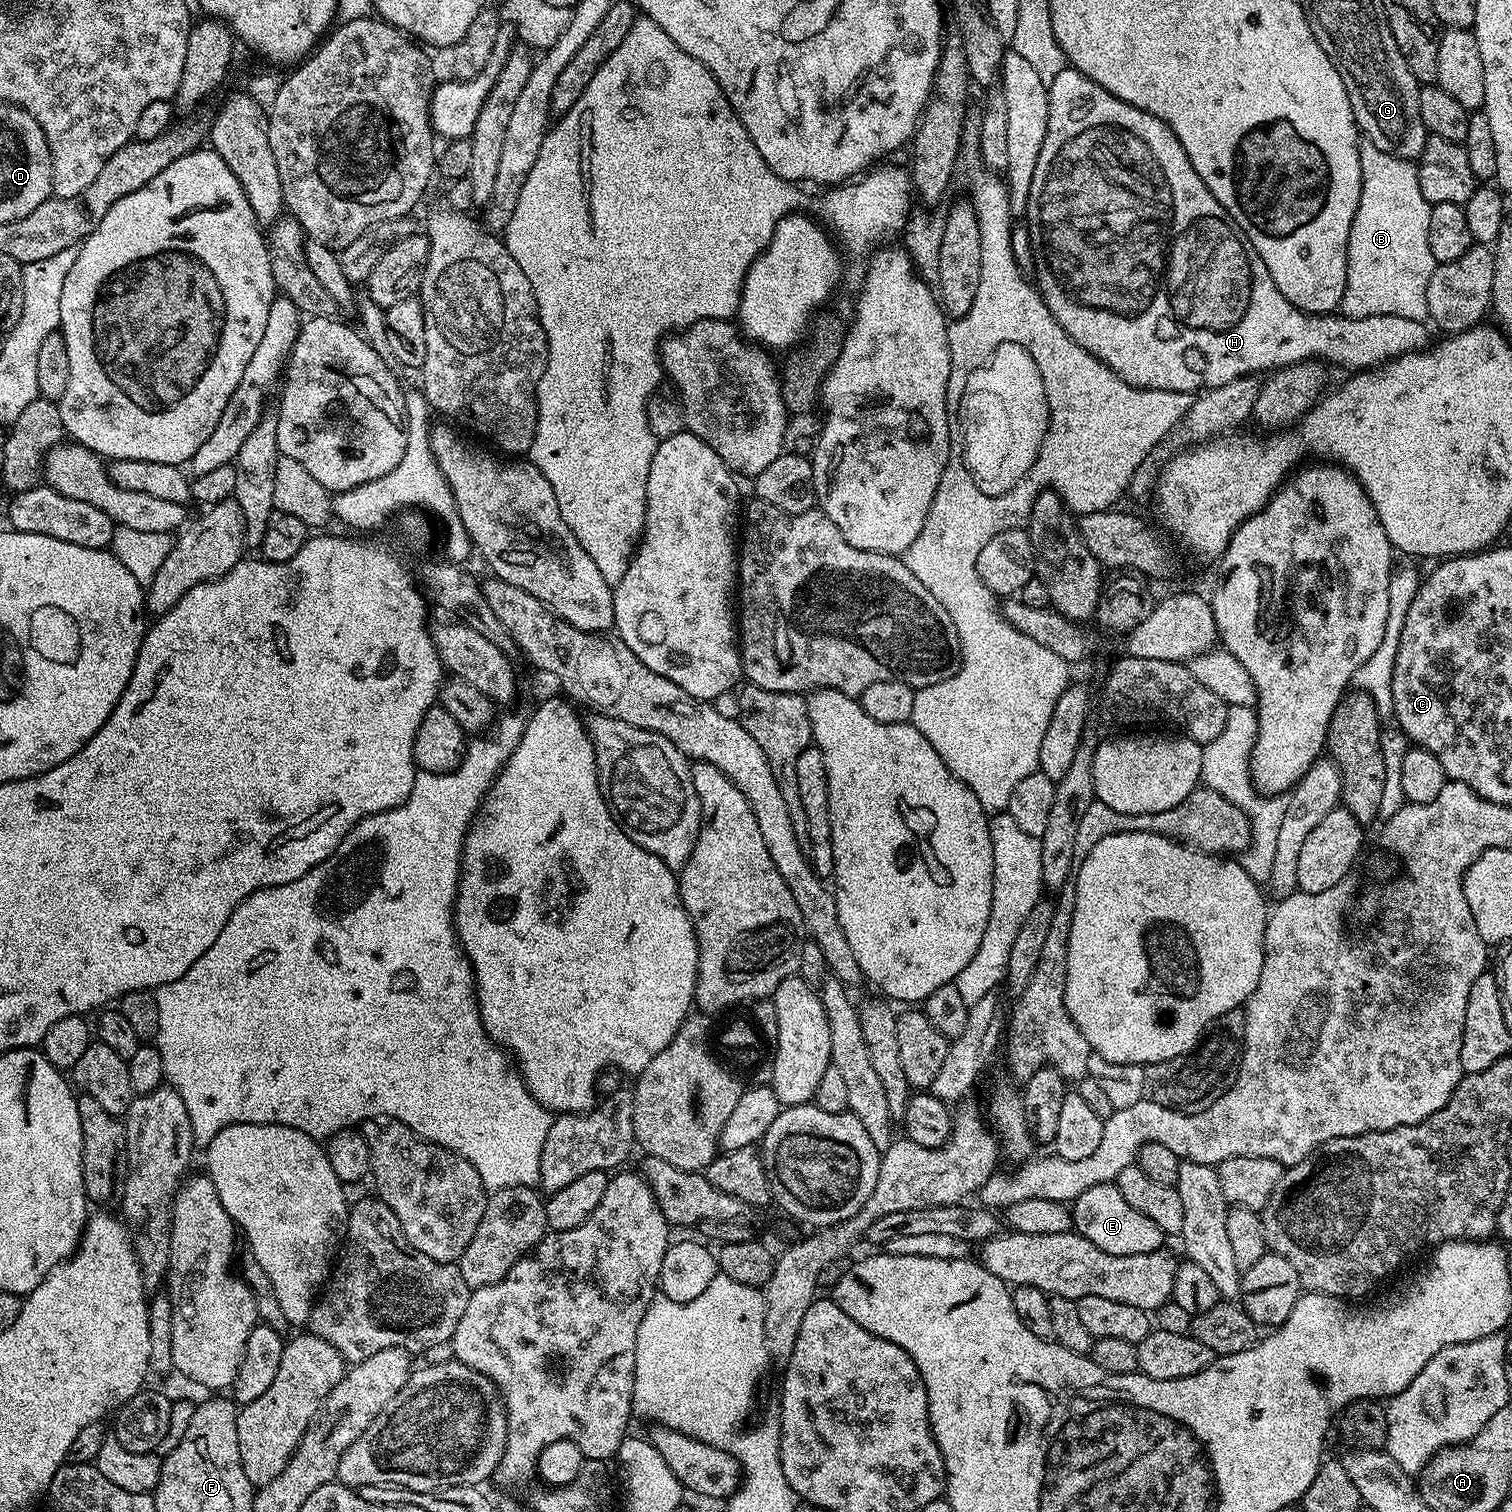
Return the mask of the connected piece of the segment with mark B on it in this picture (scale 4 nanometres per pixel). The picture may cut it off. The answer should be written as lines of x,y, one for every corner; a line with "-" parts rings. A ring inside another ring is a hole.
1364,142
1360,146
1362,162
1362,194
1358,198
1358,210
1350,226
1348,243
1348,269
1346,290
1339,311
1350,317
1370,318
1382,314
1398,314
1398,318
1428,320
1426,286
1430,286
1430,274
1434,274
1437,263
1430,254
1430,210
1432,205
1418,186
1418,170
1411,160
1403,160
1394,154
1378,150
1378,146

